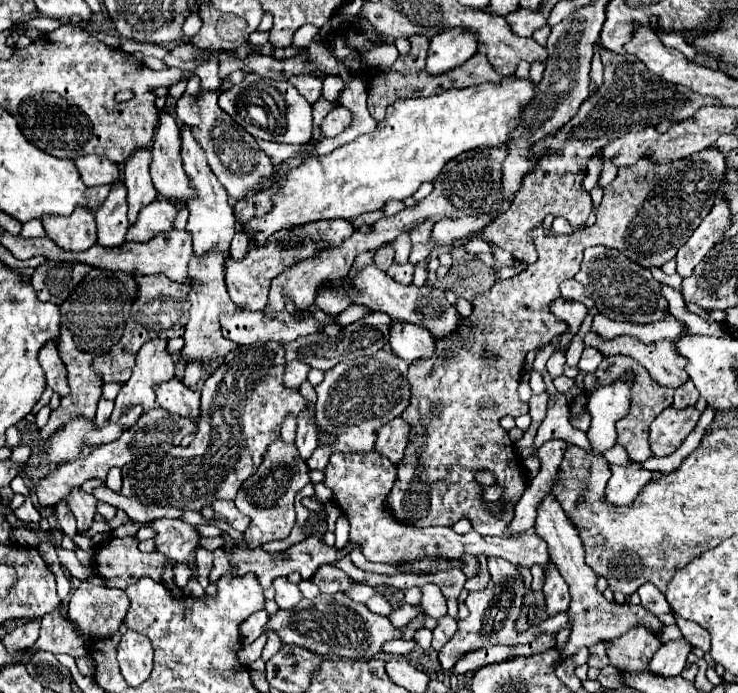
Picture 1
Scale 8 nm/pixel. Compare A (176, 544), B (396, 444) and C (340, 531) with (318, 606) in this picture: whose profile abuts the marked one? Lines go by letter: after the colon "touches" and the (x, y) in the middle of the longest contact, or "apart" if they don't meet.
A: apart
B: apart
C: apart

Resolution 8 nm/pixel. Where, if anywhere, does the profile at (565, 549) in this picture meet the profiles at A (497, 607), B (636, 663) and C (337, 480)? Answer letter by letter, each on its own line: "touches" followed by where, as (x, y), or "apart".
A: apart
B: touches (632, 628)
C: touches (543, 540)

